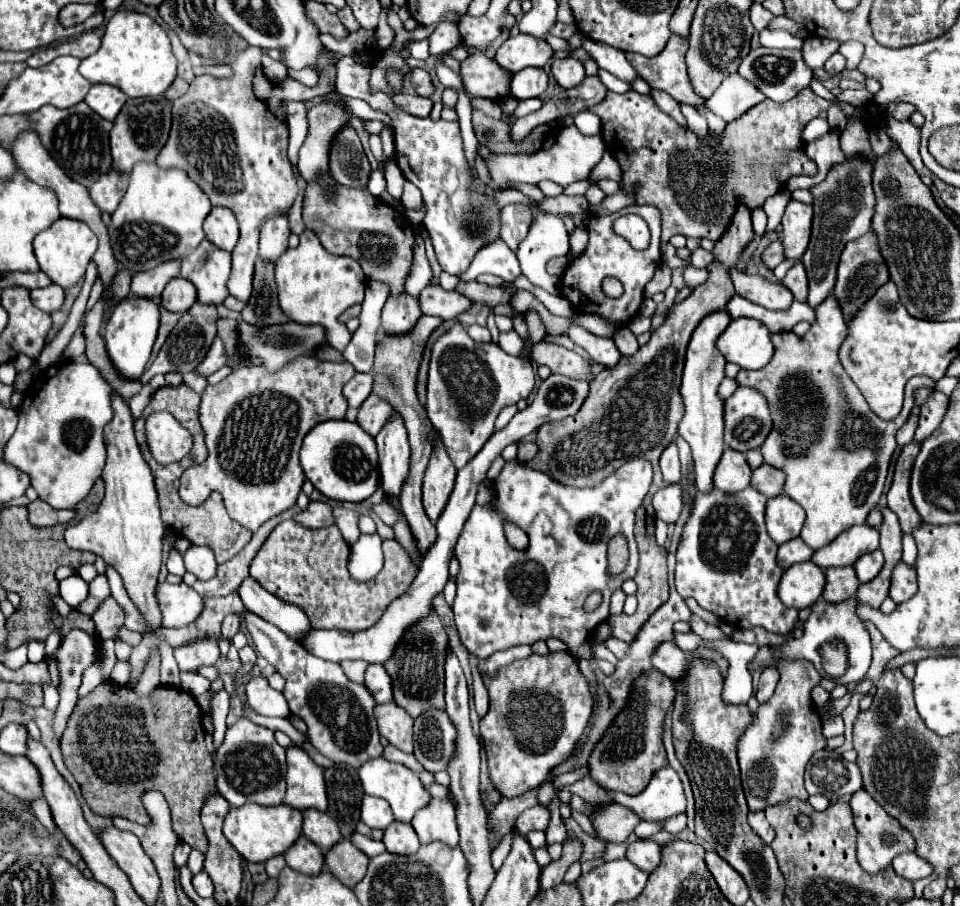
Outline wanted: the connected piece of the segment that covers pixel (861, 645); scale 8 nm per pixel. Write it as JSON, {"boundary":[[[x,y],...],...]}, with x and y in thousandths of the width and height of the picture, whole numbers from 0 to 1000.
{"boundary":[[[886,660],[882,664],[876,664],[876,667],[864,667],[864,664],[851,664],[847,667],[847,675],[845,680],[841,682],[839,687],[839,700],[836,704],[832,706],[824,706],[814,720],[807,720],[803,713],[795,713],[791,715],[791,722],[789,726],[784,728],[784,740],[791,735],[791,731],[797,731],[801,728],[805,722],[809,722],[811,726],[839,726],[839,728],[845,728],[847,735],[851,737],[851,742],[857,746],[857,748],[864,748],[859,737],[857,737],[857,728],[855,728],[855,713],[857,711],[872,711],[872,709],[878,709],[880,715],[882,715],[882,742],[876,746],[876,748],[868,748],[872,751],[874,755],[882,757],[882,755],[889,755],[889,753],[897,753],[905,740],[905,731],[907,731],[907,709],[905,709],[905,700],[899,691],[899,687],[893,682],[891,678],[891,669],[893,669],[893,662]]]}

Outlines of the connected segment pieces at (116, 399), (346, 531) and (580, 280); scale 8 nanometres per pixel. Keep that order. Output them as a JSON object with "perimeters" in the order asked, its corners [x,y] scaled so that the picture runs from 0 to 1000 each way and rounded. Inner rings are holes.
{"perimeters":[[[[118,433],[116,448],[118,461],[116,466],[111,466],[107,477],[107,486],[111,492],[111,512],[105,525],[109,532],[109,550],[97,567],[68,585],[68,598],[76,607],[93,607],[105,614],[124,631],[134,660],[145,671],[153,689],[151,700],[155,700],[170,693],[168,671],[164,669],[164,638],[168,627],[168,603],[174,585],[168,576],[159,523],[149,508],[139,479],[139,459],[134,446]]],[[[351,558],[347,565],[349,565],[349,578],[353,581],[359,598],[366,603],[376,589],[374,587],[374,570],[376,567],[370,565],[370,563],[361,563],[357,558]]],[[[659,225],[659,227],[653,227],[651,232],[643,234],[643,236],[636,236],[636,238],[620,238],[614,243],[611,247],[611,254],[614,254],[614,272],[611,276],[607,278],[607,283],[603,287],[597,287],[591,298],[586,300],[586,307],[584,307],[584,313],[586,313],[586,327],[597,336],[599,342],[603,344],[614,344],[614,347],[626,347],[639,355],[649,355],[649,353],[655,353],[659,351],[664,344],[666,344],[666,338],[670,333],[670,320],[672,320],[672,313],[680,307],[680,300],[684,298],[684,294],[689,291],[689,276],[686,276],[686,260],[689,260],[689,243],[686,243],[686,232],[680,230],[680,227],[666,227],[666,225]],[[649,236],[666,236],[674,247],[676,247],[676,254],[678,254],[678,267],[672,276],[661,276],[651,263],[645,263],[643,258],[639,258],[636,249],[639,249],[639,243],[649,238]],[[630,305],[639,305],[643,307],[651,322],[647,329],[639,331],[639,329],[632,329],[626,320],[626,311]]]]}

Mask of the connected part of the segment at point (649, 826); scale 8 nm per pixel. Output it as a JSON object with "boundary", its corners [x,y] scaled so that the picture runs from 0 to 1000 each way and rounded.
{"boundary":[[[666,907],[666,909],[661,912],[661,921],[664,921],[664,925],[678,925],[678,923],[682,923],[689,914],[691,914],[691,912],[680,912],[680,907]]]}

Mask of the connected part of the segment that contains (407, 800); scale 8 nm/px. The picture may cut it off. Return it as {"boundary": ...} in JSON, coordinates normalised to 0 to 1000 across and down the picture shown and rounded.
{"boundary":[[[391,837],[391,839],[384,839],[380,841],[376,848],[374,848],[374,859],[376,859],[376,865],[378,865],[378,872],[380,876],[384,879],[395,879],[395,881],[401,881],[411,898],[411,905],[416,907],[428,907],[432,896],[439,892],[439,890],[445,890],[447,883],[449,883],[449,876],[447,872],[439,865],[436,857],[418,845],[418,843],[411,843],[411,841],[405,841],[401,837]]]}

